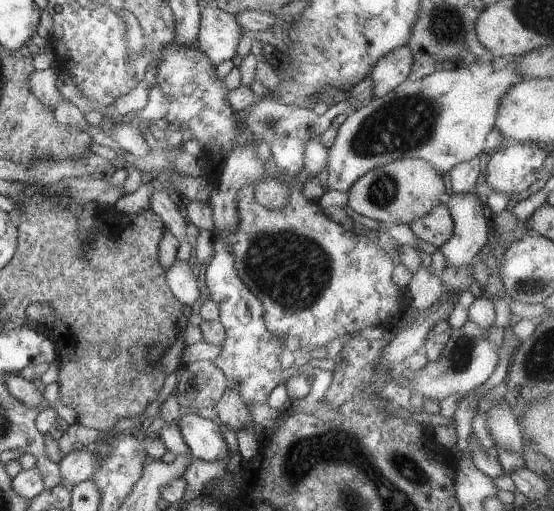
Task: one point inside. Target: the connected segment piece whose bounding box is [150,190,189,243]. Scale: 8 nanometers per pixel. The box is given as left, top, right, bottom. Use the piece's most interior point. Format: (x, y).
(163, 204)

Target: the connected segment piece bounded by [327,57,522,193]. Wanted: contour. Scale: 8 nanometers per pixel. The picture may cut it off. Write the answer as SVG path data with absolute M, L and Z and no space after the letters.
M495 57L487 63L475 62L452 69L440 69L415 81L408 78L384 96L372 98L337 128L335 141L327 149L328 187L330 190L346 193L368 171L398 159L416 157L429 162L438 173L446 176L453 166L486 151L485 140L488 133L495 128L500 99L514 83L522 80L520 76L514 59Z

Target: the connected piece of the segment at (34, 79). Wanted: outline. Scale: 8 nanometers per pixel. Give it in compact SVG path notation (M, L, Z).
M54 67L45 70L34 70L28 75L29 89L36 98L44 103L52 112L59 107L65 98L56 87L58 69Z

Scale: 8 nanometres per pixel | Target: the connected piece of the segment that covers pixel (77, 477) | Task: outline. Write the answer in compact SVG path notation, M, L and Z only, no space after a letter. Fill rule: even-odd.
M86 446L81 449L74 448L68 455L64 455L59 463L61 470L61 484L71 488L82 481L92 479L97 471L97 454Z

